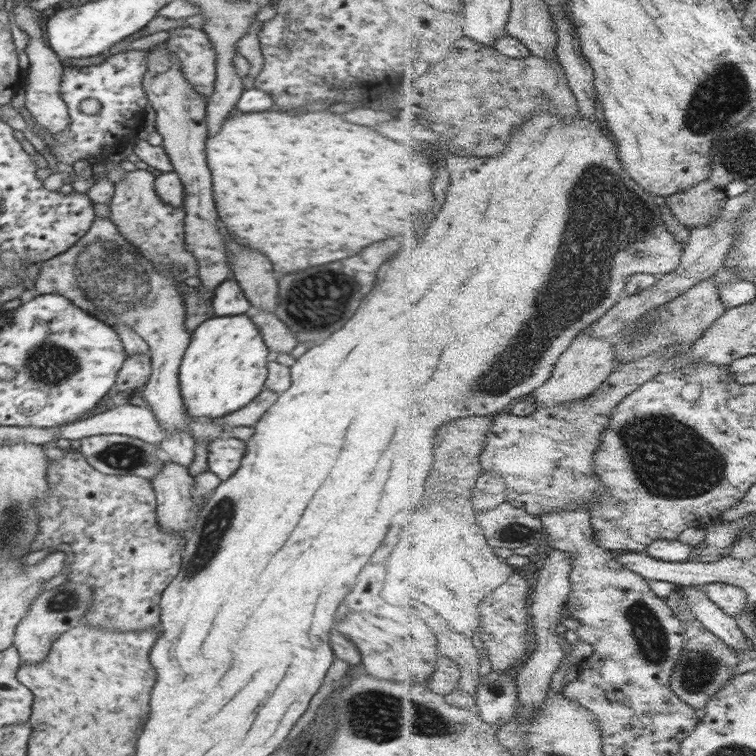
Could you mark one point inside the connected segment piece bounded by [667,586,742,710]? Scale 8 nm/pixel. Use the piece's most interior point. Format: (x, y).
(707, 664)

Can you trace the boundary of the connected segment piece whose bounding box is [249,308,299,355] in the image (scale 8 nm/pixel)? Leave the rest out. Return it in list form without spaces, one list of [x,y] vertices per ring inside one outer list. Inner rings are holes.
[[[256,308],[249,312],[249,316],[257,324],[270,351],[279,352],[281,355],[290,354],[299,343],[294,331],[287,328],[273,311]]]

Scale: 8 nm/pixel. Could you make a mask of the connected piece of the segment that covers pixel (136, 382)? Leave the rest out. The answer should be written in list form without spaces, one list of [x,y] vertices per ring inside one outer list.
[[[149,353],[126,355],[115,380],[116,389],[122,393],[145,386],[149,381],[151,370],[152,365]]]

